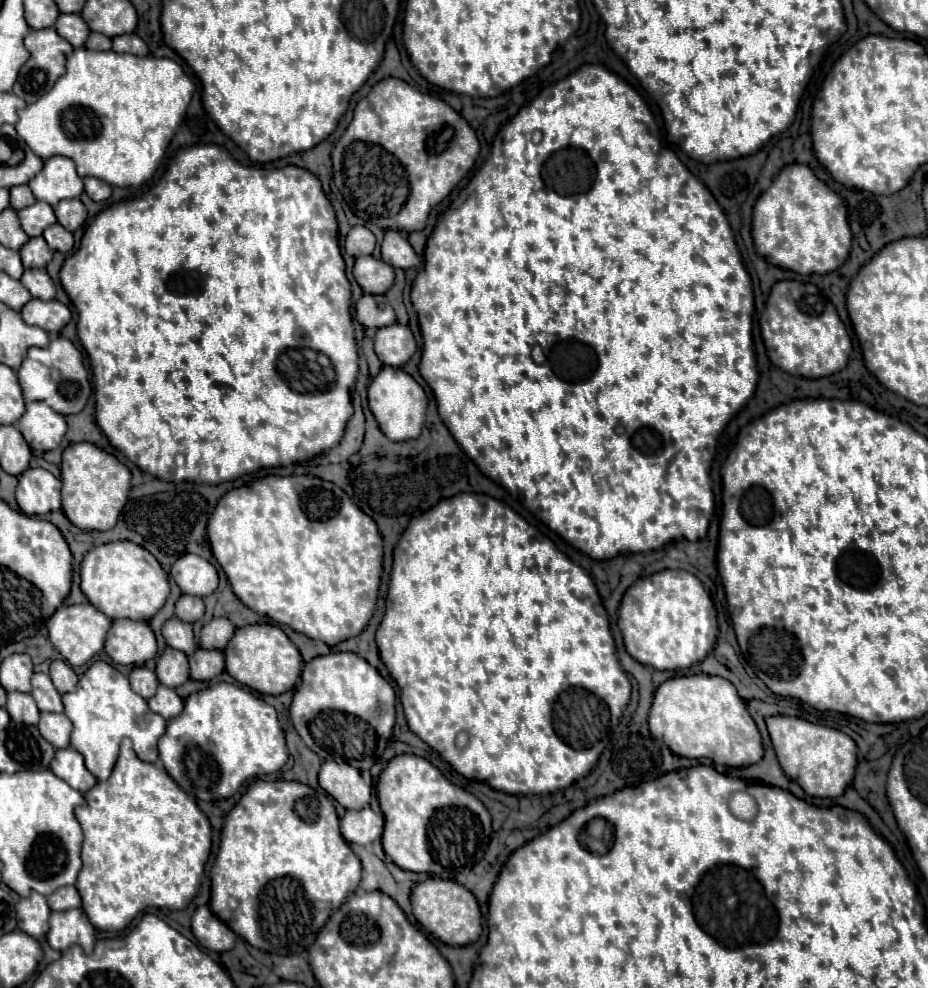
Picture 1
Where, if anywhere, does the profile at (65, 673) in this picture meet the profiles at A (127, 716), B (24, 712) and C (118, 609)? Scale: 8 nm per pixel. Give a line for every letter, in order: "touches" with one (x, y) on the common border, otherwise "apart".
A: touches (75, 687)
B: apart
C: apart

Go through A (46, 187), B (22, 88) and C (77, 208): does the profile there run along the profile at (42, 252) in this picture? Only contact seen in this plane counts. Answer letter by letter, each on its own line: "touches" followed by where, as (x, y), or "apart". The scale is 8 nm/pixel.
A: apart
B: apart
C: apart

